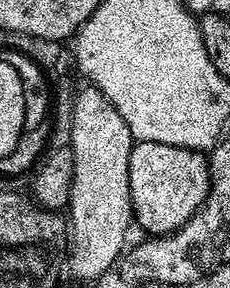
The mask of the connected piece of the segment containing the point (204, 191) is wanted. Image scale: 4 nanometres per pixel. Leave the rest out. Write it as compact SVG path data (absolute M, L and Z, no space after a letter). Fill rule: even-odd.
M137 141L132 150L132 158L128 162L128 178L130 179L130 210L133 219L143 228L143 233L151 237L166 236L176 231L184 222L194 217L195 212L205 205L206 196L210 192L210 165L201 151L180 146L168 146L164 142Z

